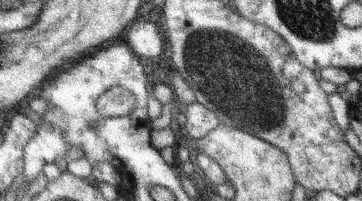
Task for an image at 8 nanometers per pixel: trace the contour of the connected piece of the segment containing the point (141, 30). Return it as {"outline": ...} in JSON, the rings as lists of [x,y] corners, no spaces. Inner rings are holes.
{"outline":[[[152,20],[133,22],[125,31],[122,40],[129,44],[129,48],[146,60],[152,60],[153,56],[159,56],[163,52],[163,36],[153,24]]]}

